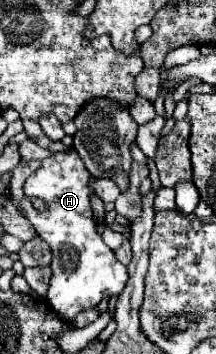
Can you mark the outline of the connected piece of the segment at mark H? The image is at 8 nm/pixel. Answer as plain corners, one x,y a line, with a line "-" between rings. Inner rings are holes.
69,147
67,151
51,153
41,161
41,167
27,177
23,185
25,199
19,203
21,213
35,227
39,237
51,247
53,259
49,263
51,283
47,301
57,315
63,315
65,321
73,321
73,317
83,309
99,305
103,297
121,293
127,283
127,267
115,257
113,249
109,249
97,233
97,223
91,209
91,195
95,193
91,187
93,181
95,177
87,171
85,163
79,159
79,153
-
31,195
45,199
49,205
47,211
33,209
31,201
27,201

